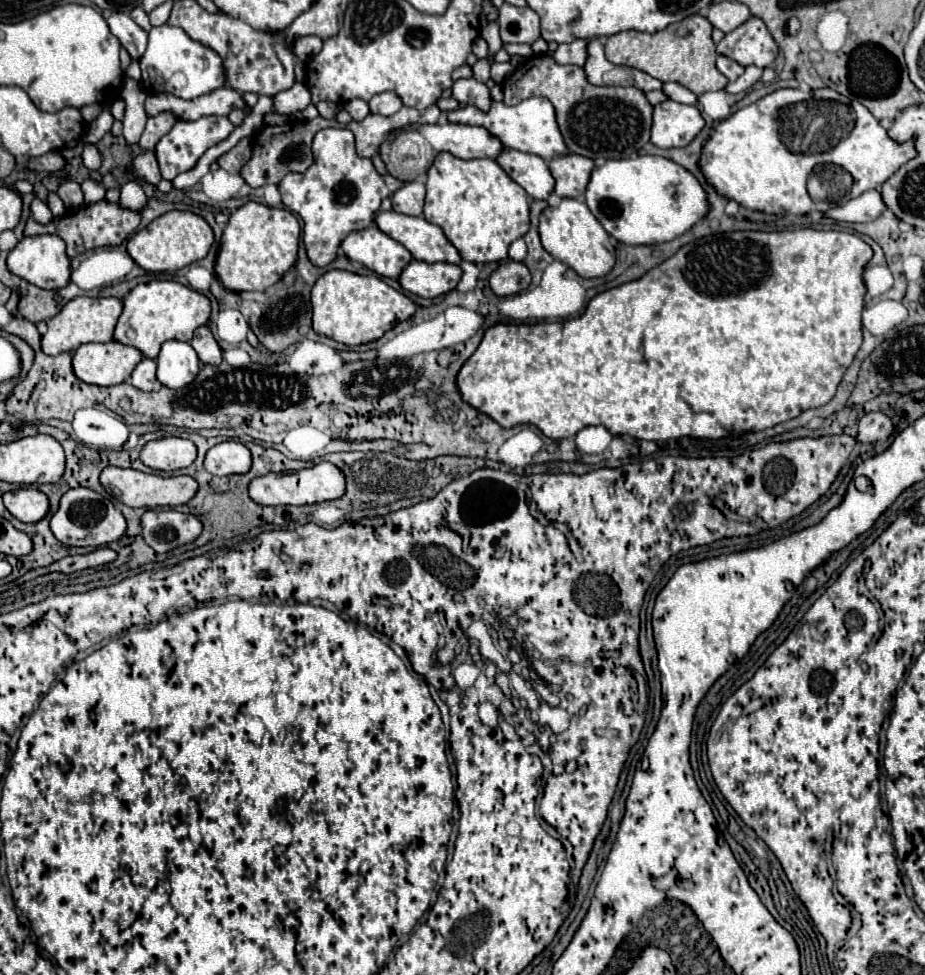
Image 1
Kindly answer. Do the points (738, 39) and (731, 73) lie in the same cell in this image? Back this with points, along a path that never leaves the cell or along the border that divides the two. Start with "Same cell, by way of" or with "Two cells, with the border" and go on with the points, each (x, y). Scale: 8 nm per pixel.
Two cells, with the border (718, 55), (728, 56), (729, 58), (736, 60), (739, 64), (741, 64), (741, 66), (745, 67)

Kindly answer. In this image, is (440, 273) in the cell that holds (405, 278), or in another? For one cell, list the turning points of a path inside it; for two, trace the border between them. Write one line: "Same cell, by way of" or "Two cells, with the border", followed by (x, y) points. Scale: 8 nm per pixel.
Same cell, by way of (405, 276)

